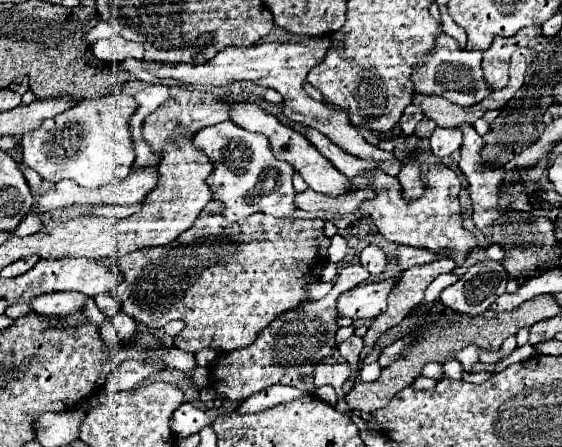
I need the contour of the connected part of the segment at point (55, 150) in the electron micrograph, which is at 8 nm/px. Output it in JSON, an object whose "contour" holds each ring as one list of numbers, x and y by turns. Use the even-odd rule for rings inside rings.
{"contour":[[107,94,97,100,83,100,71,110,45,120,37,130,23,134,23,166,37,170,45,180,63,178,85,188,99,188,111,178,123,178,131,172,135,160,129,118,137,104,129,94]]}

